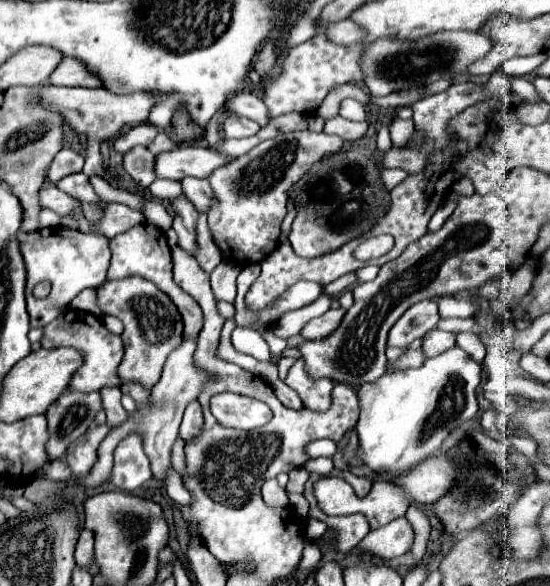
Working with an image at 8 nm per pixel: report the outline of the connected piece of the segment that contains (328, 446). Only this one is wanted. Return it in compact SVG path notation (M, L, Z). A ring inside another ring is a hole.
M314 440L306 446L306 454L310 458L318 458L318 456L334 456L336 452L336 442L334 440Z

